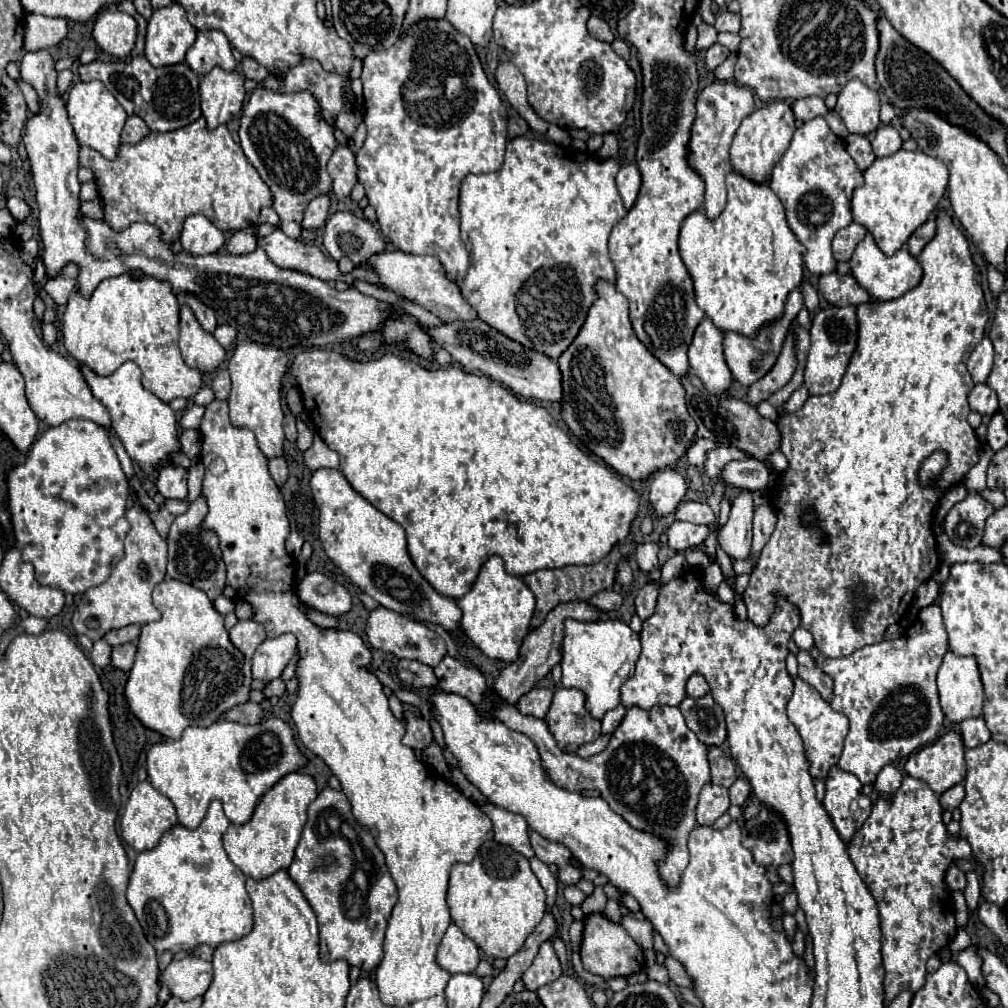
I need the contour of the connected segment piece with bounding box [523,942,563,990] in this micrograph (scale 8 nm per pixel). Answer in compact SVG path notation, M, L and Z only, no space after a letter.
M543 942L533 964L523 974L523 982L525 982L527 990L537 990L537 988L557 980L561 974L563 974L563 970L561 970L561 964L559 964L557 954L553 950L553 944Z

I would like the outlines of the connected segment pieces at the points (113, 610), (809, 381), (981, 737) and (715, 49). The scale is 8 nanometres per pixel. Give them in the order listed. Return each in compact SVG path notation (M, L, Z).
M131 506L125 516L127 520L131 520L131 530L125 538L125 556L113 568L107 582L89 588L83 594L71 618L75 632L85 634L91 640L103 638L103 634L111 628L123 628L129 624L147 624L161 618L159 610L151 602L151 592L165 578L167 542L165 538L159 536L149 514L141 506Z
M827 306L813 316L811 350L805 366L805 388L809 390L809 396L829 394L839 388L855 346L857 346L857 318L853 306L845 308Z
M969 718L961 722L961 736L965 748L975 748L991 740L991 734L983 722L983 718Z
M713 44L713 46L707 50L707 54L705 54L705 68L707 68L707 70L715 70L727 56L729 56L729 50L727 50L725 46Z

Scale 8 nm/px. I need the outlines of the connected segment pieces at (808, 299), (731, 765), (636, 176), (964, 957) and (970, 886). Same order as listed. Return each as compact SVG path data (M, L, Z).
M803 284L801 292L803 292L803 298L805 298L805 308L809 310L809 314L815 314L817 306L819 306L819 294L817 294L817 290L813 290L809 284Z
M709 748L709 764L711 764L711 782L729 788L737 780L735 762L721 748Z
M637 164L621 166L621 170L617 174L617 190L623 200L625 210L631 210L631 206L635 204L639 188L641 188L641 172L639 172Z
M971 946L967 950L963 950L961 954L953 954L953 962L961 964L965 970L967 970L967 976L969 976L969 982L975 986L975 988L985 988L985 980L981 976L981 958L977 956L975 952L977 948Z
M971 870L971 872L965 872L965 876L967 876L965 900L967 900L969 910L973 912L973 910L977 908L977 904L979 904L979 880L977 880L977 876L975 876L975 872L973 872L973 870Z

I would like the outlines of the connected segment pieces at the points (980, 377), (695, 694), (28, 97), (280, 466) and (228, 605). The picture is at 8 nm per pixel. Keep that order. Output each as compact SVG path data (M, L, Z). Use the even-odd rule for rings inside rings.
M985 336L983 342L971 352L969 362L967 362L967 370L973 378L973 382L985 382L987 374L991 372L991 366L993 366L993 344Z
M693 674L689 680L687 680L687 696L691 698L701 698L703 694L709 692L709 684L705 682L705 678L701 674Z
M17 80L17 86L21 88L21 92L23 92L23 96L25 96L25 102L27 102L29 110L31 110L31 112L39 110L39 98L37 98L35 90L33 90L27 82L23 82L23 80Z
M271 458L269 460L269 472L271 472L273 480L279 486L283 486L285 480L287 480L287 462L285 462L285 458Z
M219 596L217 600L213 600L213 606L215 606L215 610L217 610L221 616L225 616L225 614L229 614L229 612L235 610L233 600L229 600L229 598L225 598L225 596Z

